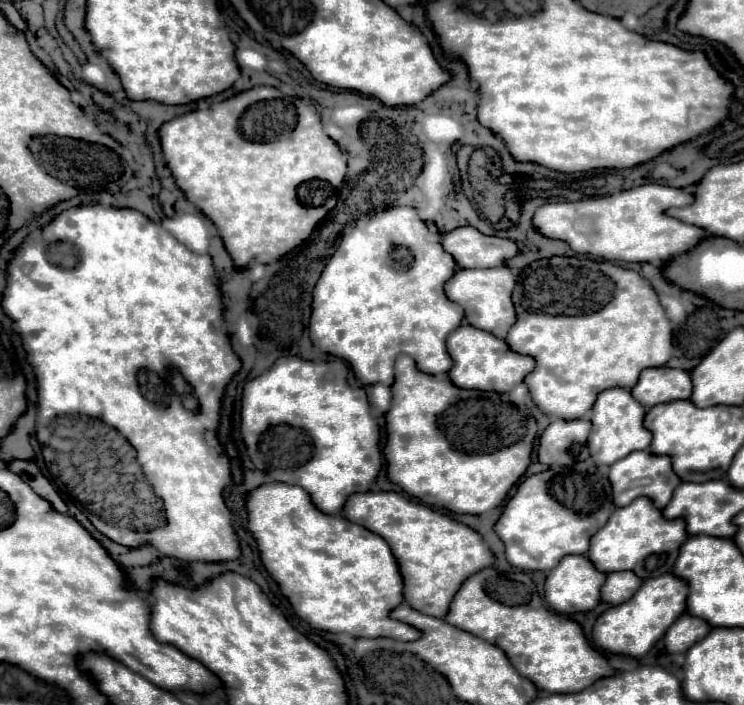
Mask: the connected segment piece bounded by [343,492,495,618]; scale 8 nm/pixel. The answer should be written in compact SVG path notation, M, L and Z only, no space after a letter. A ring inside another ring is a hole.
M399 492L353 494L347 500L343 514L347 520L365 526L389 542L401 566L407 604L435 618L445 618L453 596L471 574L477 574L495 562L495 554L479 532L425 504L411 502Z

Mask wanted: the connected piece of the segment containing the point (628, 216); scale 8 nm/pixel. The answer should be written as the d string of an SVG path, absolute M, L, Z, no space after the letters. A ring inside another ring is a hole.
M643 184L603 198L545 204L537 210L533 224L543 236L565 240L575 252L581 254L605 260L649 262L663 266L673 256L689 252L707 238L705 230L695 230L695 226L675 222L675 218L667 218L667 214L663 214L663 210L669 210L671 206L687 206L687 202L691 202L691 194L683 188Z

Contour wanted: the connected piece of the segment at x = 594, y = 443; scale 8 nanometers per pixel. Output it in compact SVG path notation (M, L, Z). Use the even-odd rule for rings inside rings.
M611 388L599 394L597 402L593 404L593 414L591 414L591 434L589 434L589 450L591 458L595 460L597 466L611 466L619 458L625 458L627 454L635 450L647 450L651 446L651 434L643 430L643 410L647 410L643 404L635 402L631 398L629 388Z

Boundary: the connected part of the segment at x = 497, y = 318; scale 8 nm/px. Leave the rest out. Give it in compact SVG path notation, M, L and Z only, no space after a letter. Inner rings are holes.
M507 266L487 270L457 270L457 274L445 284L445 292L449 300L465 308L465 316L471 326L487 330L497 338L507 338L509 328L515 324L515 306L511 302L515 282L517 276Z

